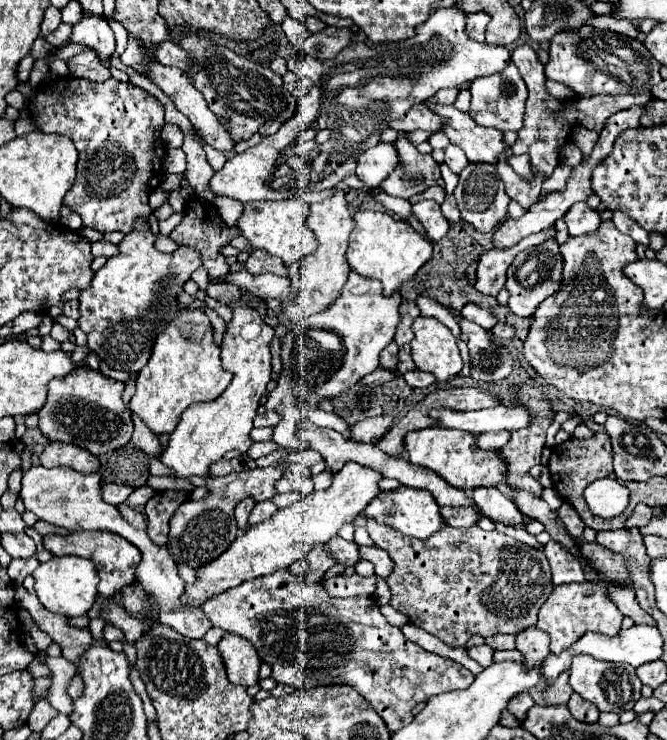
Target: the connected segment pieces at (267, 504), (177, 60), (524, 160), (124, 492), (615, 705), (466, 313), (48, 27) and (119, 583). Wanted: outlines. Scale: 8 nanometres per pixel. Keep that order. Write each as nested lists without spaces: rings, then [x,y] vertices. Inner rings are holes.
[[[264,501],[264,503],[256,503],[252,513],[250,513],[250,519],[248,523],[250,525],[256,525],[256,523],[262,523],[266,519],[270,519],[274,515],[274,511],[278,511],[278,507],[272,503],[272,501]]]
[[[166,41],[166,43],[160,43],[156,47],[156,57],[162,65],[166,67],[178,67],[182,71],[190,71],[192,69],[192,59],[190,55],[186,55],[186,51],[178,45],[174,45],[172,41]]]
[[[528,155],[512,157],[512,159],[510,159],[510,165],[512,165],[512,169],[514,169],[518,175],[522,175],[522,177],[526,177],[526,179],[532,177],[532,169],[530,169],[530,163],[528,163]]]
[[[104,483],[102,485],[102,497],[104,497],[104,501],[106,503],[110,503],[110,505],[120,505],[120,503],[124,503],[128,497],[130,497],[130,493],[132,493],[134,489],[132,487],[126,487],[126,485],[114,485],[114,483]]]
[[[574,655],[572,657],[570,685],[580,697],[594,703],[600,711],[614,711],[614,713],[630,711],[634,707],[634,703],[640,699],[640,687],[642,687],[640,679],[636,675],[636,669],[630,667],[628,663],[598,661],[590,655]]]
[[[474,303],[464,305],[464,307],[462,307],[462,311],[460,311],[460,315],[462,315],[464,319],[470,319],[470,321],[474,321],[474,323],[482,325],[482,327],[484,327],[484,329],[488,329],[488,331],[498,323],[496,315],[492,315],[488,309],[482,309],[482,307],[474,305]]]
[[[48,7],[44,13],[44,21],[42,21],[42,35],[52,33],[56,27],[60,25],[60,11],[56,7]]]
[[[80,531],[80,533],[72,533],[68,537],[60,537],[60,535],[46,535],[44,537],[44,549],[48,549],[54,555],[78,555],[78,557],[86,557],[94,563],[100,583],[98,583],[98,595],[104,599],[114,597],[124,585],[130,585],[136,577],[136,567],[142,559],[140,551],[128,543],[126,539],[122,539],[120,535],[114,535],[110,531]]]

